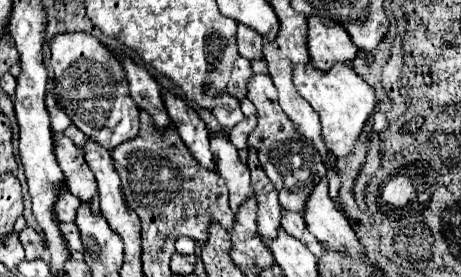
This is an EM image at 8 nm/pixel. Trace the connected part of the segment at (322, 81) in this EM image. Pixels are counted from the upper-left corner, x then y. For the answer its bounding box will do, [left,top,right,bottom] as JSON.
[292,64,376,156]

